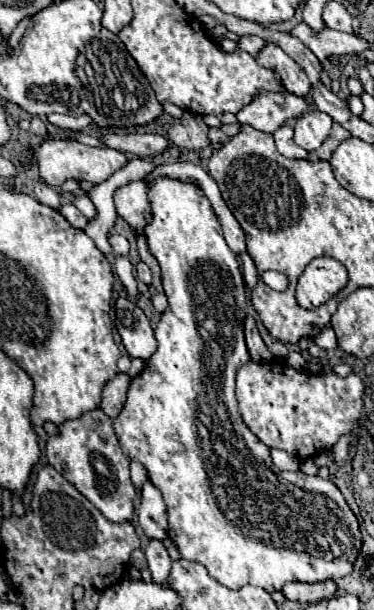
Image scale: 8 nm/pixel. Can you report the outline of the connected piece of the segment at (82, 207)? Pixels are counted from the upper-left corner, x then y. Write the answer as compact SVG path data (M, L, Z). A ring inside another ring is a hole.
M75 195L73 205L75 205L87 219L93 219L93 217L95 217L95 205L91 203L91 199L89 199L87 195Z

